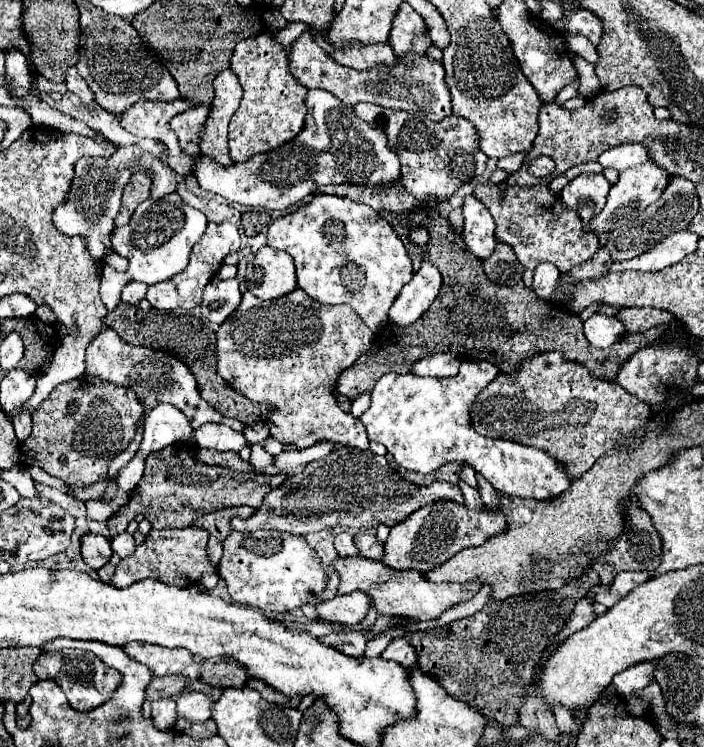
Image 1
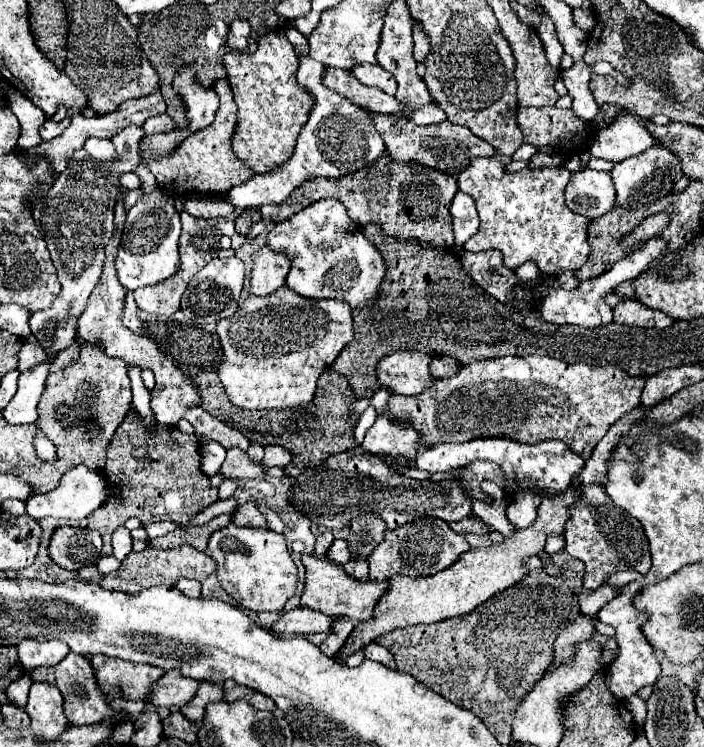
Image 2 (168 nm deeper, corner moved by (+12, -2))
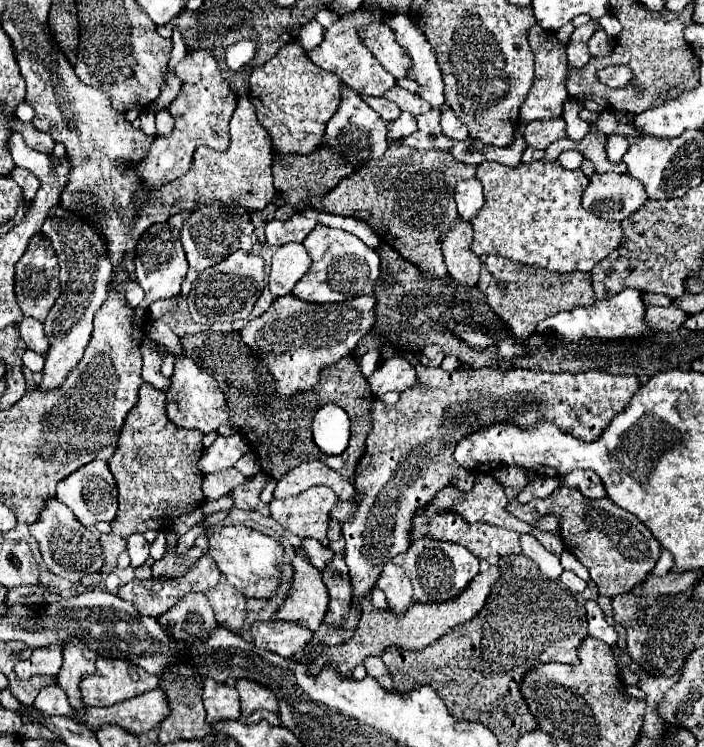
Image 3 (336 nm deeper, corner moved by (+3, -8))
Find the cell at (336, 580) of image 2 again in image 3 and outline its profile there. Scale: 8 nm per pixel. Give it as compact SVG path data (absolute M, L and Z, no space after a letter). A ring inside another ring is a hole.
M295 556L291 564L295 568L295 580L289 598L277 612L277 620L299 622L315 632L329 608L329 592L323 582L323 572L313 568L305 556Z

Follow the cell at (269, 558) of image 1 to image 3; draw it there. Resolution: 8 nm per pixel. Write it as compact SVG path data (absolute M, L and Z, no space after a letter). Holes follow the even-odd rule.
M243 524L221 526L209 536L209 556L217 560L217 568L221 570L221 574L225 574L227 580L245 598L271 600L277 594L281 580L281 564L285 556L285 548L277 538L257 532Z

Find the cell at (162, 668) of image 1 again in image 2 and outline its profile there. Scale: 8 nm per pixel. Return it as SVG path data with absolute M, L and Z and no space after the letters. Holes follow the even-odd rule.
M102 654L92 656L90 664L94 668L98 688L102 688L102 694L108 698L126 696L128 700L144 700L152 684L164 674L160 668L150 664L124 662Z

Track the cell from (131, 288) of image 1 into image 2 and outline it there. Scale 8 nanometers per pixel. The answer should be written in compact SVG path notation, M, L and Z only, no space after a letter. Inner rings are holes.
M132 292L126 294L126 306L124 306L124 324L128 330L132 330L138 336L148 336L144 334L144 322L138 318L138 306L134 302Z

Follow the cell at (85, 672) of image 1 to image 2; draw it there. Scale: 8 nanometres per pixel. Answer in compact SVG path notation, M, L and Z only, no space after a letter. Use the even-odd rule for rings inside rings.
M68 652L64 656L64 660L58 662L56 666L34 668L32 670L32 680L42 680L42 682L48 682L48 684L54 684L56 688L60 688L60 692L64 696L64 714L66 714L66 718L72 726L84 726L84 724L90 726L90 724L102 722L106 718L112 718L120 712L140 714L144 710L144 702L130 702L130 700L124 700L124 698L114 702L114 700L108 700L106 696L102 696L88 658L84 658L80 654L74 654L74 652Z

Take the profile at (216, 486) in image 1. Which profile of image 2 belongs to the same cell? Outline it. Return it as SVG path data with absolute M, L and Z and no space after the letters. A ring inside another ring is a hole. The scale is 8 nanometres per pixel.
M134 408L122 420L116 436L112 436L112 444L108 444L104 474L110 482L110 496L104 506L88 516L88 528L100 532L102 537L102 556L112 554L112 532L128 518L136 516L142 526L162 520L186 526L190 518L214 504L218 498L218 490L208 486L208 476L200 470L196 436L182 434L176 426L162 424L156 424L150 432Z

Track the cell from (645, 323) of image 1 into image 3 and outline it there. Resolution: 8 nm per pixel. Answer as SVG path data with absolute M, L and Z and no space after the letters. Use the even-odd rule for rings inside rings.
M649 306L645 310L645 318L643 320L655 332L673 332L673 330L679 330L685 324L687 316L685 316L685 312L681 312L675 306L669 306L669 308Z

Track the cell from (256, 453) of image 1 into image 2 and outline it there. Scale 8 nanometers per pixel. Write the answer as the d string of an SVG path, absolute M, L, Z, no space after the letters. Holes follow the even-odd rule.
M224 480L218 488L218 500L230 498L236 492L236 488L238 488L238 480Z

